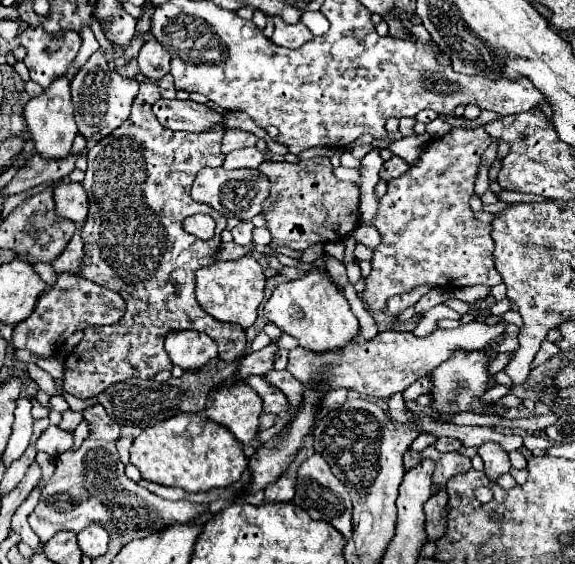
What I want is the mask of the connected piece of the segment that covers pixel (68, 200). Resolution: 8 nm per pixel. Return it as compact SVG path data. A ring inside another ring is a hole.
M61 180L53 192L55 192L55 204L59 210L59 216L73 220L77 224L83 224L89 212L89 198L83 184Z

